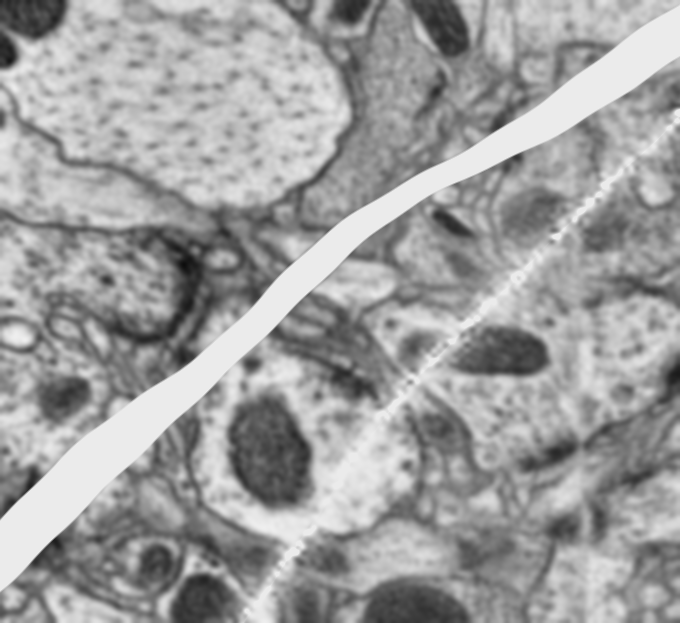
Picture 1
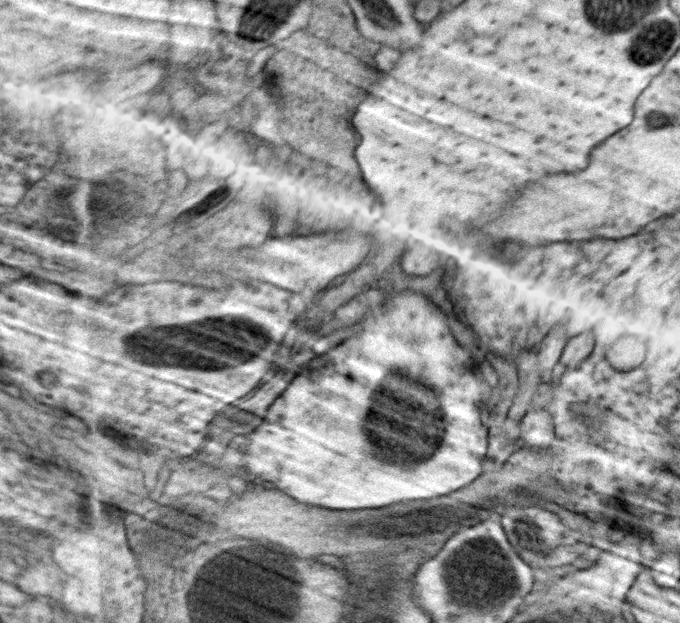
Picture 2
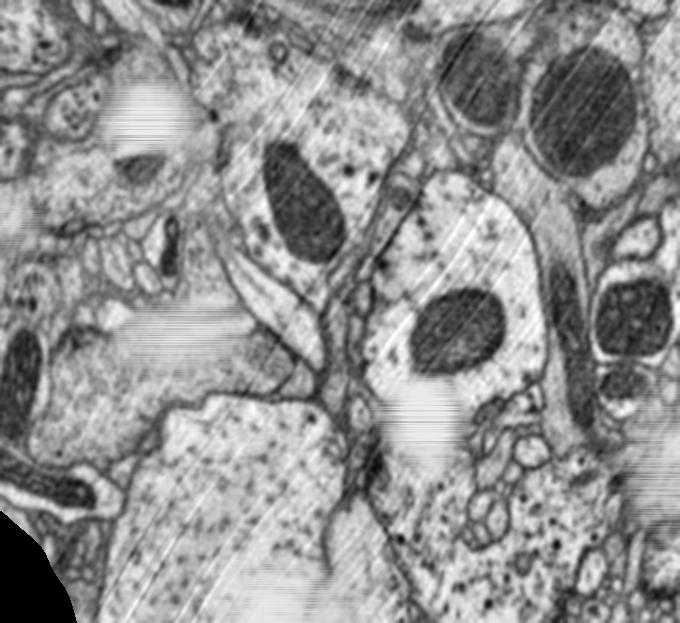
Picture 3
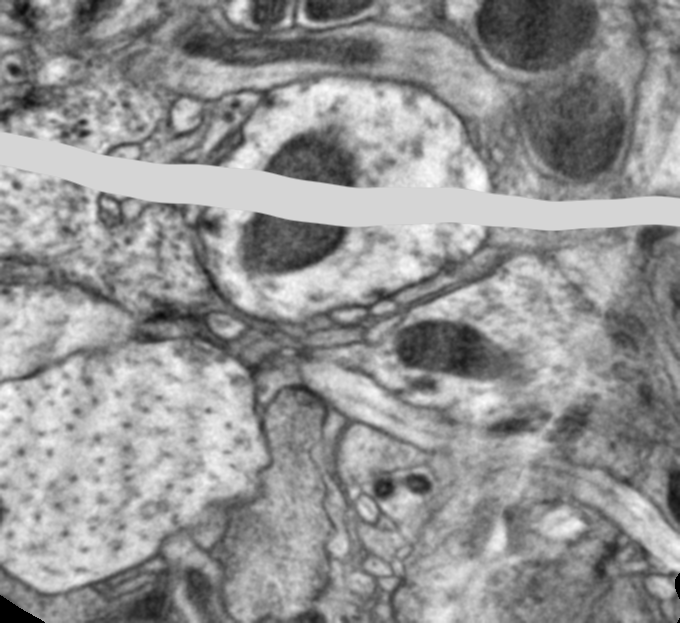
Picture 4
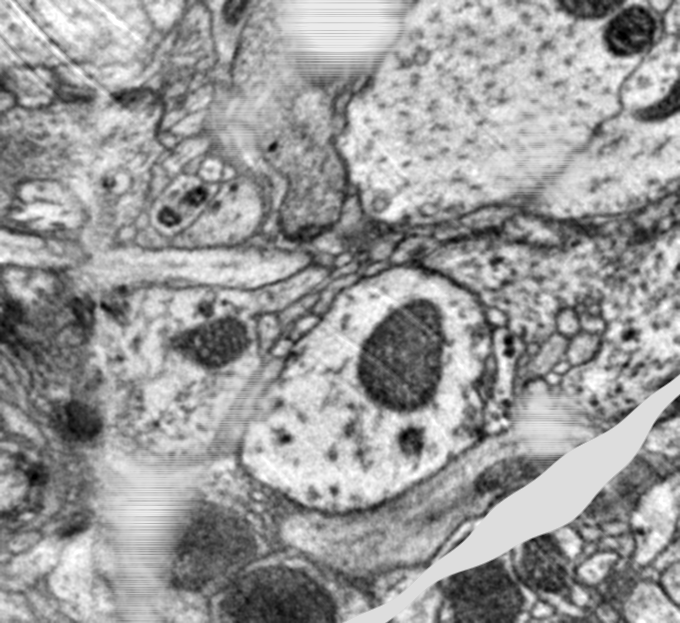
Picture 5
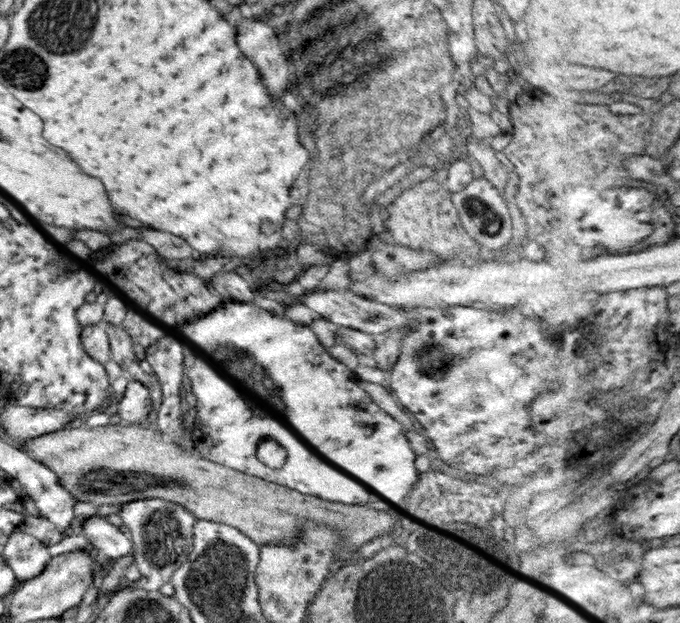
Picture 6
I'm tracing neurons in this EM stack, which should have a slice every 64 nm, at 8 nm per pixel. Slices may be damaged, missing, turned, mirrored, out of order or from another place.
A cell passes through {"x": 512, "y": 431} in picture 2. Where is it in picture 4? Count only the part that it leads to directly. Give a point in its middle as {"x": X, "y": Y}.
{"x": 168, "y": 150}

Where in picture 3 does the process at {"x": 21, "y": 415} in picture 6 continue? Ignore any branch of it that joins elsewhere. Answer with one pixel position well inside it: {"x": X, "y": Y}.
{"x": 593, "y": 569}

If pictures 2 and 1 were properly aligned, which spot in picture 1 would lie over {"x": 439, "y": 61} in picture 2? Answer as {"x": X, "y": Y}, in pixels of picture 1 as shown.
{"x": 279, "y": 50}

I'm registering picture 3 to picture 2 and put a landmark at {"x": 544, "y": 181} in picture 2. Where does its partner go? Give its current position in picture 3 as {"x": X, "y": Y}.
{"x": 323, "y": 538}

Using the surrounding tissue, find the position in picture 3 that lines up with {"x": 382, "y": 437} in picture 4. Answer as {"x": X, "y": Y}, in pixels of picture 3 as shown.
{"x": 217, "y": 270}

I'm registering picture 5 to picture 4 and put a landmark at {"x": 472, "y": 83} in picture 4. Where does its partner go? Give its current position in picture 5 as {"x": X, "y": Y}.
{"x": 309, "y": 539}

